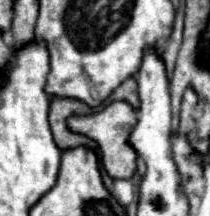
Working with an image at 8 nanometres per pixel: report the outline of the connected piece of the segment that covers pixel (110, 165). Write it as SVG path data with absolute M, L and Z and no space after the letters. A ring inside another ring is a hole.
M111 102L103 110L93 112L93 114L83 114L83 116L71 116L67 120L69 128L73 132L81 132L93 140L97 140L101 148L101 162L111 178L131 178L137 170L137 152L129 144L129 136L137 124L137 110L129 102Z

